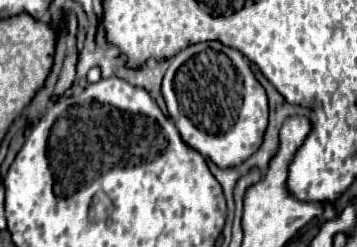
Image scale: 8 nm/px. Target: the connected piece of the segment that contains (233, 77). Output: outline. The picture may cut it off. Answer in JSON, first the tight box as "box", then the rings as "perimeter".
{"box":[162,42,268,168],"perimeter":[[[202,42],[178,52],[170,60],[170,68],[164,76],[162,96],[182,140],[192,150],[212,160],[218,168],[232,168],[242,164],[262,144],[262,136],[268,126],[268,98],[264,88],[254,78],[248,60],[234,48],[228,48],[220,42]]]}

